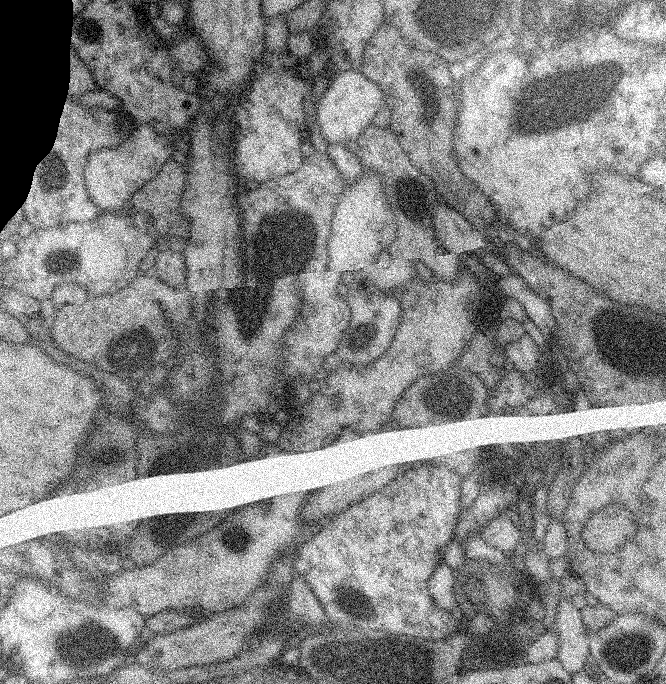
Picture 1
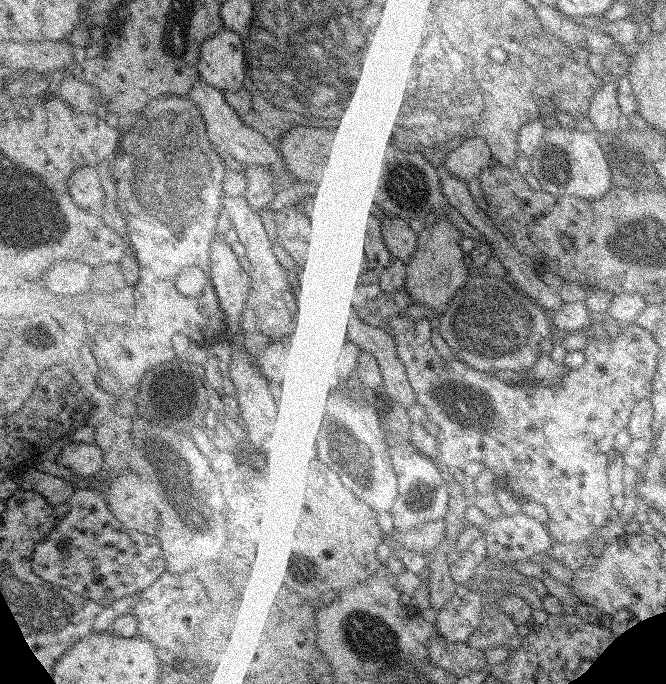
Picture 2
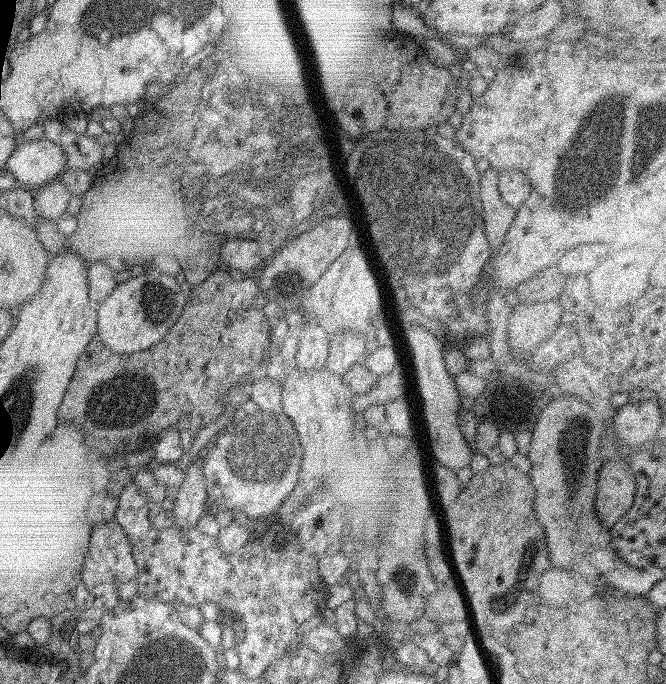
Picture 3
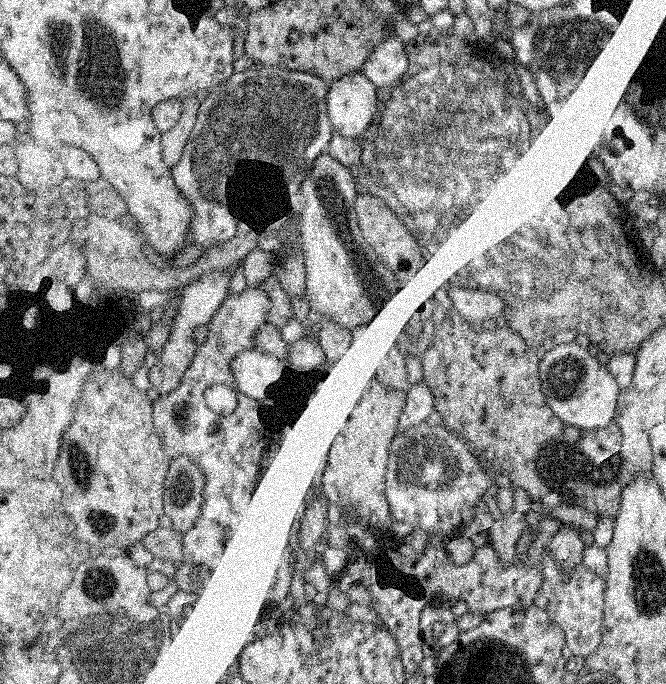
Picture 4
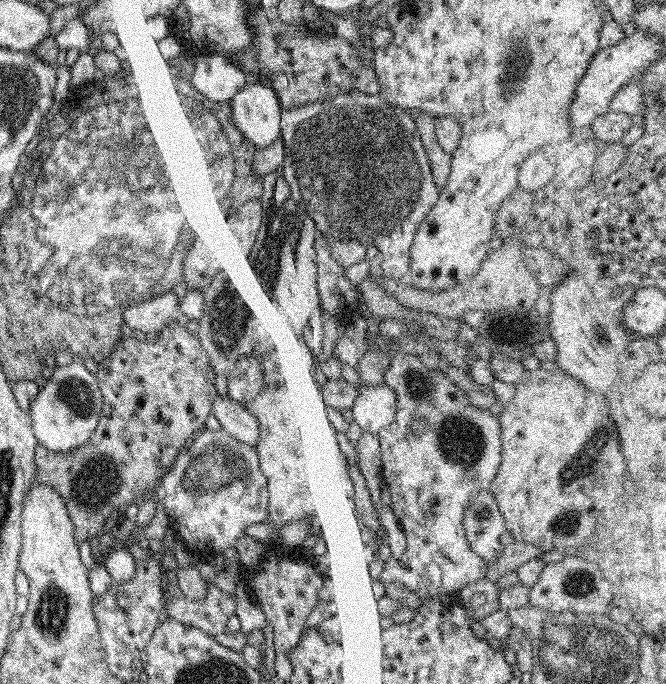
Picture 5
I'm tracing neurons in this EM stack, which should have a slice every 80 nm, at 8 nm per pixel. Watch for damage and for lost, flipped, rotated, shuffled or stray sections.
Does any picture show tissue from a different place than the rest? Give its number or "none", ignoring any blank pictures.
1

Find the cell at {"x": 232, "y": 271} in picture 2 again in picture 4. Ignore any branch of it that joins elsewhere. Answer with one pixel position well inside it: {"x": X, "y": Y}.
{"x": 200, "y": 300}

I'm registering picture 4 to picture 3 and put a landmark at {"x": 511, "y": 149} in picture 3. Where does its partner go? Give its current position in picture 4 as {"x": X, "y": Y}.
{"x": 178, "y": 76}

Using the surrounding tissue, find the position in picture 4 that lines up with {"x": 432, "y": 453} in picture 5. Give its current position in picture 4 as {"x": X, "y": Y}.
{"x": 216, "y": 428}

